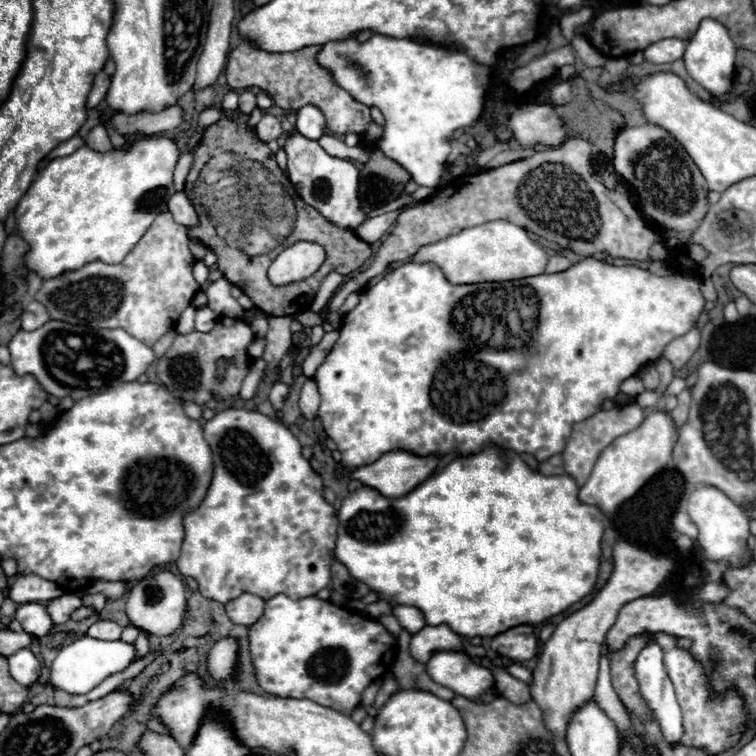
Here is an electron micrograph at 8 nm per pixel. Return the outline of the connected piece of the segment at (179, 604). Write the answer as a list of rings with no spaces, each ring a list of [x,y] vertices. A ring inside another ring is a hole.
[[[157,570],[149,578],[133,584],[129,590],[129,596],[127,596],[129,622],[151,636],[169,636],[175,630],[179,630],[185,620],[185,610],[187,610],[185,586],[169,570]]]

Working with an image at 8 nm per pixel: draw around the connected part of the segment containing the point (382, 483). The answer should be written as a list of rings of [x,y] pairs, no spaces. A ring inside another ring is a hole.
[[[405,450],[383,454],[377,462],[355,468],[351,478],[377,488],[383,496],[405,496],[437,468],[441,456],[417,456]]]

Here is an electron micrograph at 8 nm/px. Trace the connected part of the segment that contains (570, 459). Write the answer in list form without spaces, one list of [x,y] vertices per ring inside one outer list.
[[[627,404],[627,406],[615,406],[611,410],[601,410],[597,412],[595,416],[579,422],[573,426],[573,432],[571,432],[571,438],[567,440],[567,446],[565,446],[565,452],[563,452],[563,462],[565,462],[565,472],[569,476],[573,476],[573,480],[583,486],[599,458],[599,454],[603,452],[603,448],[607,448],[615,438],[635,430],[641,422],[643,422],[645,414],[643,410],[637,406],[637,404]]]

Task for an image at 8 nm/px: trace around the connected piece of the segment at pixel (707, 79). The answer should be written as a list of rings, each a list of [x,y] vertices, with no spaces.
[[[701,20],[697,32],[687,40],[687,48],[685,48],[685,68],[689,72],[689,76],[701,84],[707,92],[711,92],[713,96],[721,96],[727,94],[731,90],[733,84],[733,70],[735,70],[735,44],[727,32],[727,28],[717,22],[717,20]]]

